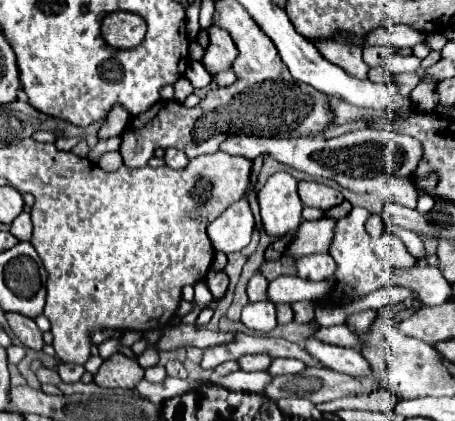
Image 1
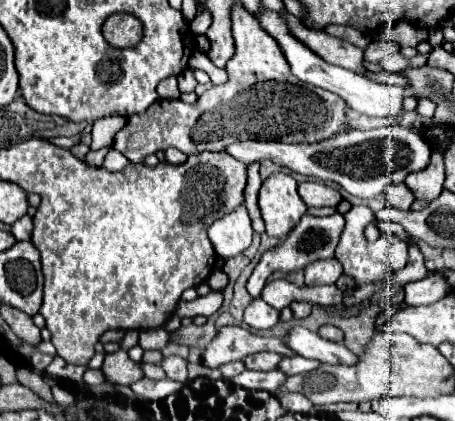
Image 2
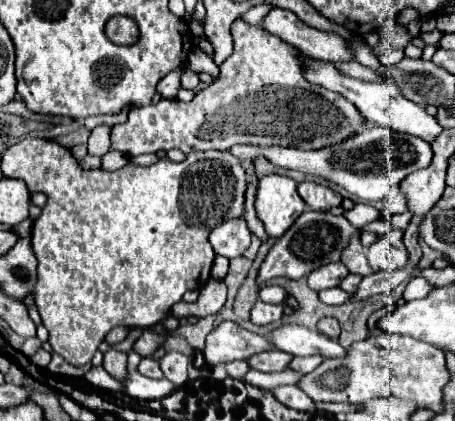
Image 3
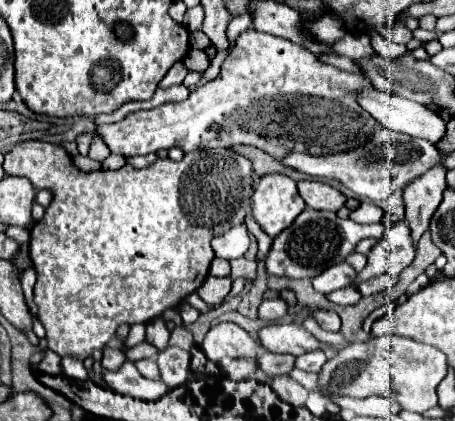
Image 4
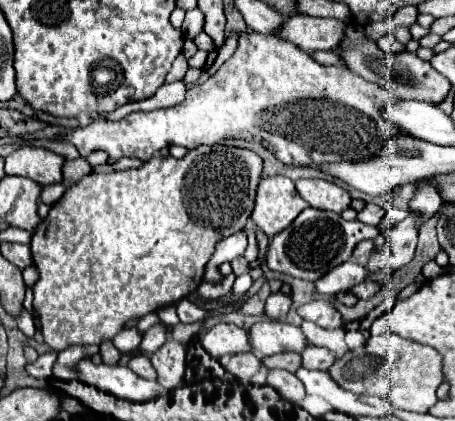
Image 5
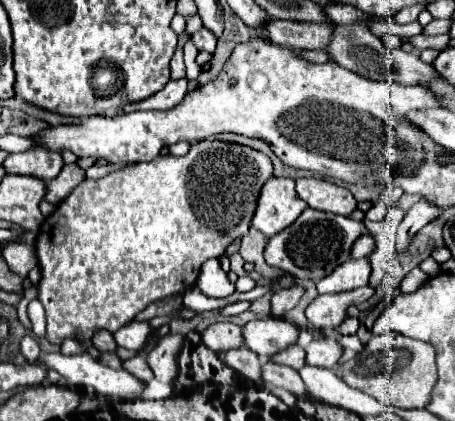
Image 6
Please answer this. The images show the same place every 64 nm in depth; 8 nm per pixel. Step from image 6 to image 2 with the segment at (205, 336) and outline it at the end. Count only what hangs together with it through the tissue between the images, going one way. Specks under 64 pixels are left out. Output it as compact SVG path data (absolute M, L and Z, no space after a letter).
M224 326L216 338L204 348L204 366L218 368L232 360L244 360L256 352L276 352L280 356L292 356L292 348L280 338L264 338L238 326Z

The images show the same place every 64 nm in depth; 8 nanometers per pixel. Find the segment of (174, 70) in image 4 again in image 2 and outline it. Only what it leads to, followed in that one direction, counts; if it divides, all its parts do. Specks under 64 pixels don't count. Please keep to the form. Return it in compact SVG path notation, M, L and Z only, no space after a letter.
M170 78L170 80L164 80L158 84L158 94L162 100L178 100L180 98L180 92L178 92L178 82L176 78Z

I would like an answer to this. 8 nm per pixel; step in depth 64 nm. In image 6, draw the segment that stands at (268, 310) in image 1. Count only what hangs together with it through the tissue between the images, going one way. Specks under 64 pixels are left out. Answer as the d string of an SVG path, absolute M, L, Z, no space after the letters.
M292 286L288 290L284 290L284 288L276 290L272 294L272 300L270 300L270 304L272 304L272 310L270 310L272 316L280 320L286 312L290 312L298 304L298 300L300 300L302 294L304 294L304 290L300 286Z

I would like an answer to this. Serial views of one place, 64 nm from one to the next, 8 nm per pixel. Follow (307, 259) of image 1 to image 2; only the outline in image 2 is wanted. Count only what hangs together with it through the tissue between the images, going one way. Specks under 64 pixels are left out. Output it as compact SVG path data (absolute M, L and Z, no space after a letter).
M330 258L330 260L314 260L304 268L304 278L308 286L316 284L334 284L342 276L340 262Z

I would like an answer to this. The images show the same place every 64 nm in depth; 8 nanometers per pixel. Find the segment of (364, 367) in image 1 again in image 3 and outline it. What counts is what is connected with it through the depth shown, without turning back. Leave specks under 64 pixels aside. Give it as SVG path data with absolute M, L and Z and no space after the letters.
M286 324L274 330L270 342L274 348L294 356L314 356L314 354L322 358L346 356L346 348L342 348L336 340L298 324Z

